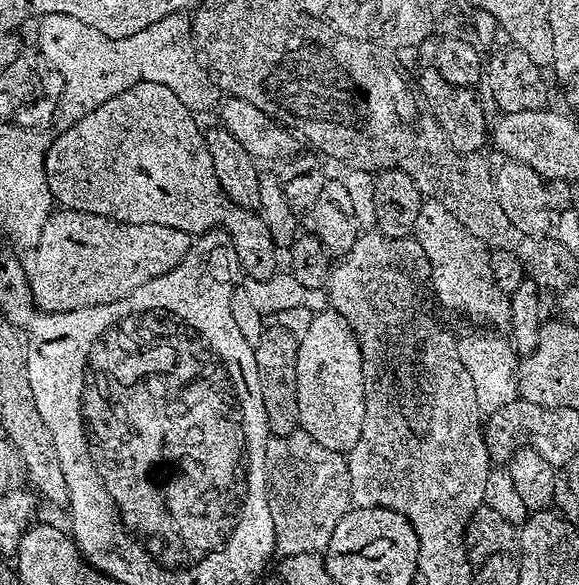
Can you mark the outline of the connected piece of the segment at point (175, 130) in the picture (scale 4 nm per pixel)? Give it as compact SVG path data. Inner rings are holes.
M154 81L136 83L125 92L110 97L110 101L98 105L71 127L61 130L52 148L47 148L44 171L48 174L52 198L69 211L101 215L116 223L166 225L170 229L182 229L193 237L199 237L205 231L223 229L236 242L236 257L239 266L244 266L243 274L250 279L268 279L278 271L278 248L259 214L247 207L237 207L224 196L214 173L210 149L206 149L204 131L196 124L196 119L197 116L174 97L174 89ZM242 235L248 235L248 243L242 243Z

